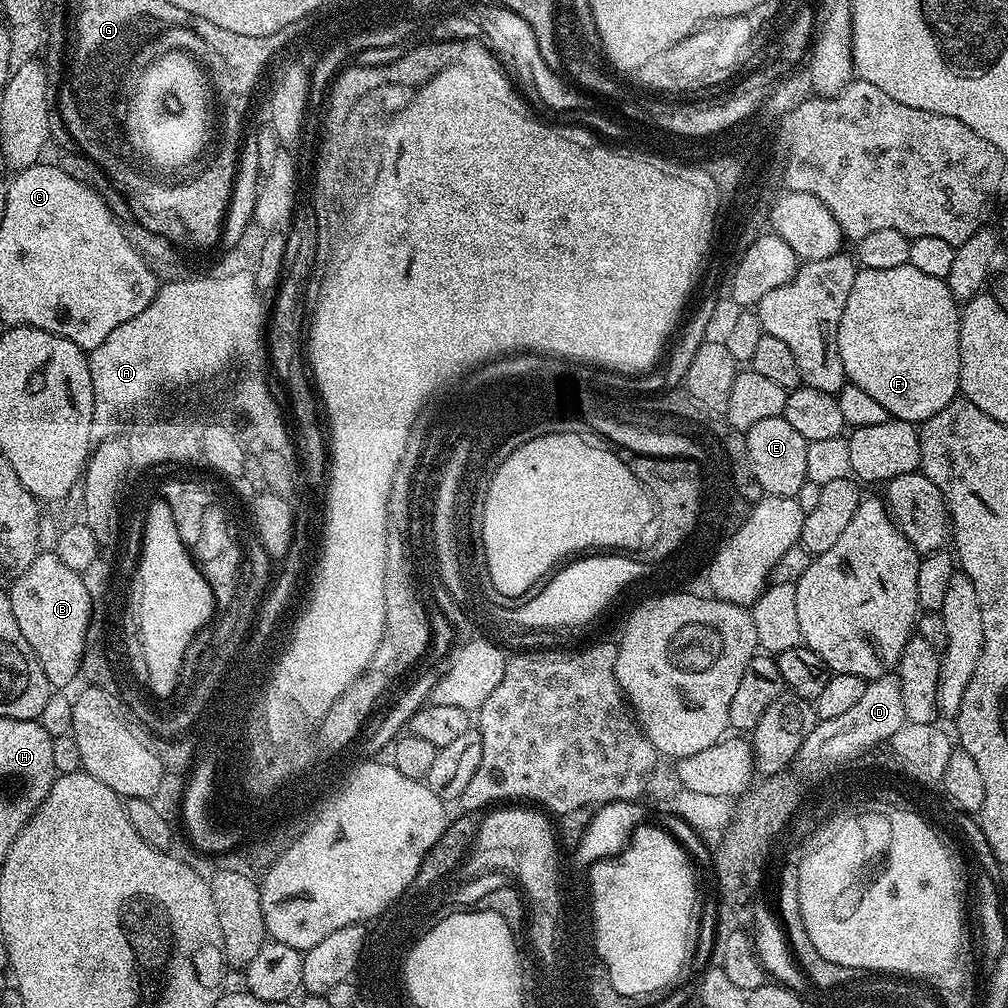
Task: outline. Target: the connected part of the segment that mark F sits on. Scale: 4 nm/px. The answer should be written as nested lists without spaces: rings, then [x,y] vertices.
[[[910,263],[891,270],[860,268],[854,286],[850,286],[842,322],[838,322],[838,354],[842,354],[845,377],[886,406],[889,417],[917,426],[934,418],[960,392],[960,308],[950,294],[948,281],[930,278]]]

